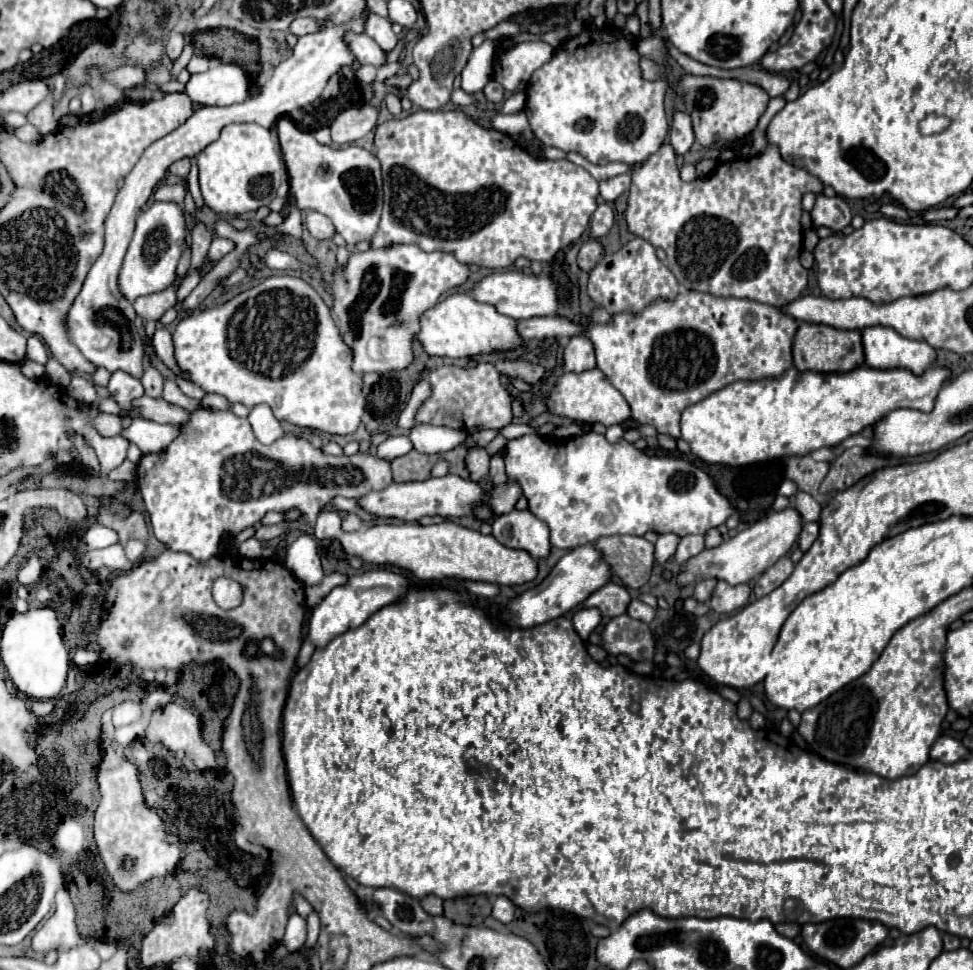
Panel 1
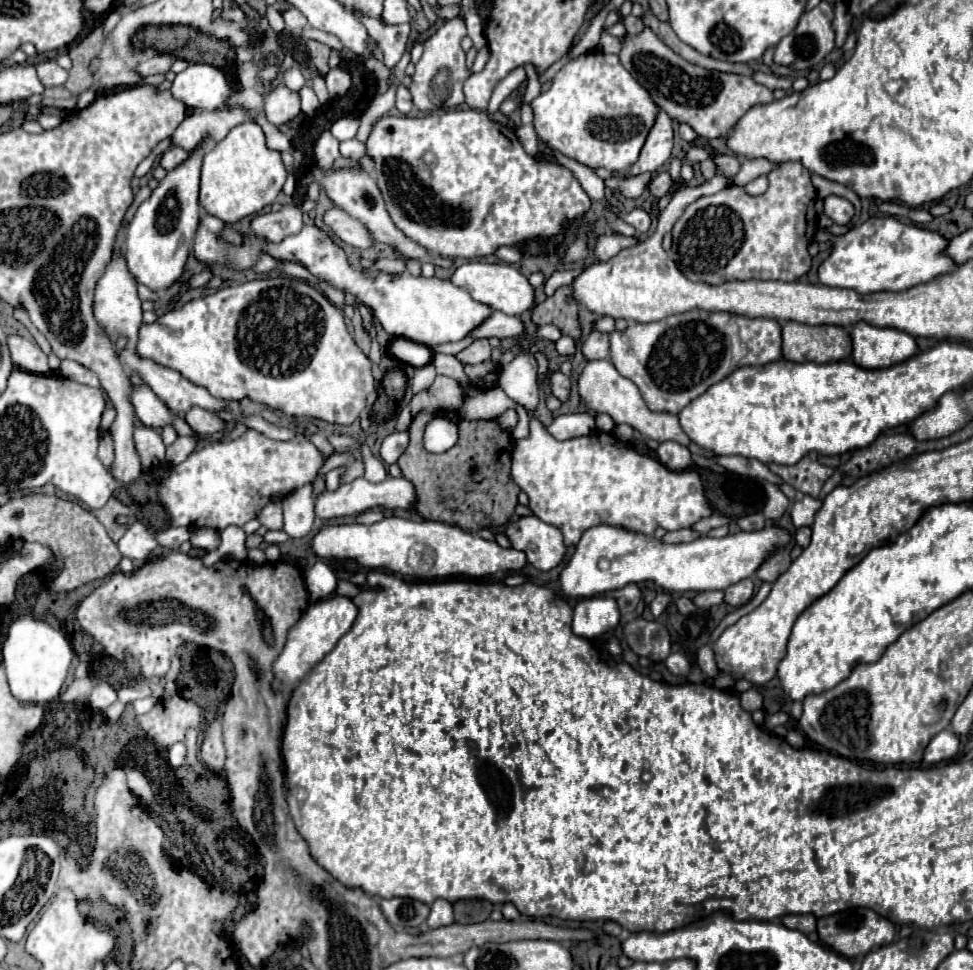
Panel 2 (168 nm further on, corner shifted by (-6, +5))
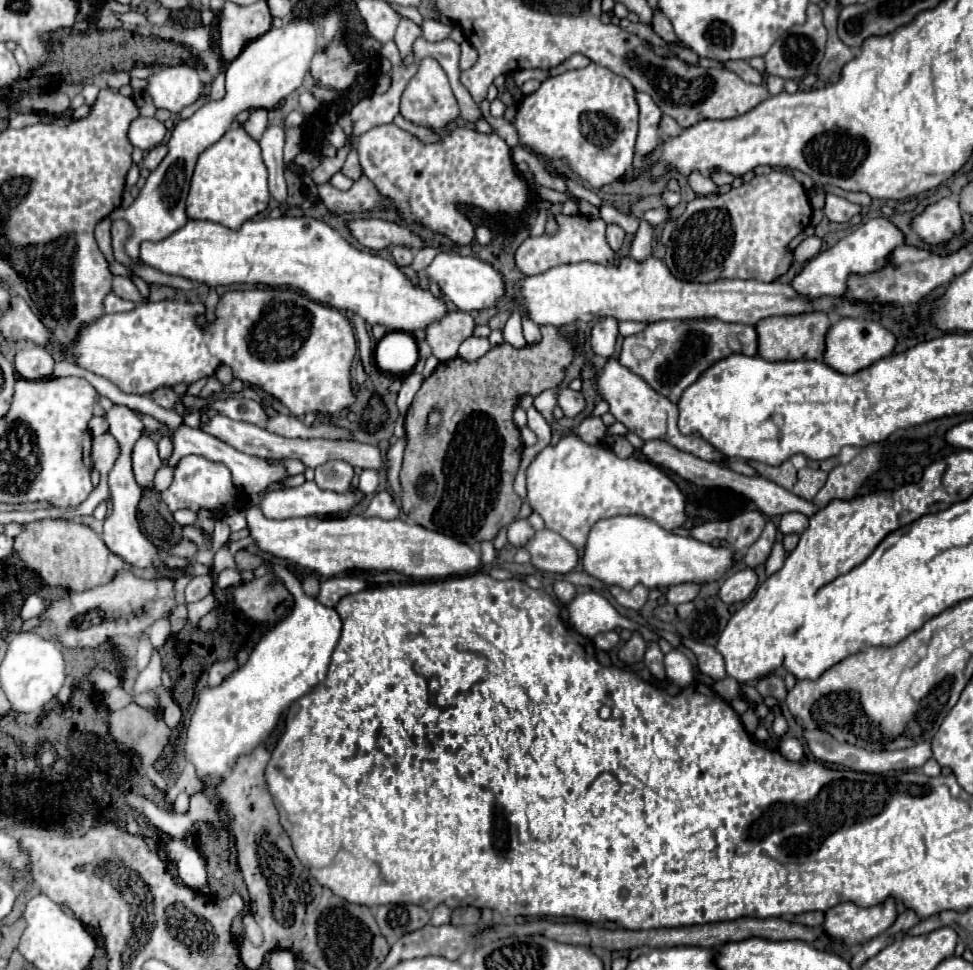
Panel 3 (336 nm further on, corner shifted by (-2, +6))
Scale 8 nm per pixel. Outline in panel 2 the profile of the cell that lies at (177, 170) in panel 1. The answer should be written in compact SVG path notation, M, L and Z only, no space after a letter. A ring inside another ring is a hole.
M171 147L163 157L161 157L161 167L165 167L167 171L171 171L173 167L179 167L185 159L189 159L189 153L179 149L179 147Z

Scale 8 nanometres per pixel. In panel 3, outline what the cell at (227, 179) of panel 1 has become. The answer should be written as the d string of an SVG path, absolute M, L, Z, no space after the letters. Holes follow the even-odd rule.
M231 128L217 144L199 156L187 194L185 212L191 220L221 222L223 226L237 230L237 226L245 220L263 212L267 202L267 168L263 164L259 144L243 128Z

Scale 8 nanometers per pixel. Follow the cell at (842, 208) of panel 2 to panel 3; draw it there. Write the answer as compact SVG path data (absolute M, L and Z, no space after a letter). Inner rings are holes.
M827 194L827 202L825 202L823 212L825 212L825 216L827 216L831 222L849 222L855 214L861 212L861 206L849 202L849 200L841 198L841 196Z

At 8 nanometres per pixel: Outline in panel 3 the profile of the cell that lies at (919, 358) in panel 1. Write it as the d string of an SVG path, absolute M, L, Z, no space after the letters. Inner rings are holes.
M841 318L825 334L823 362L841 374L855 374L857 370L863 370L865 366L871 366L873 362L889 356L893 352L893 346L895 346L895 336L887 328L883 328L877 320Z

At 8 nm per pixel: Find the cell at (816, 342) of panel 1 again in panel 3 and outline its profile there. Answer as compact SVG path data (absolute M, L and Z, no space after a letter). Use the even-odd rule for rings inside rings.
M825 312L793 314L793 318L763 318L757 322L757 354L765 360L821 360L825 348L825 332L831 320Z

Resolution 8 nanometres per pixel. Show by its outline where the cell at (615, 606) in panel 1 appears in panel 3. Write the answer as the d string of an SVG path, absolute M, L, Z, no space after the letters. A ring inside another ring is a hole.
M611 586L609 592L617 600L619 606L629 608L629 610L641 610L643 604L649 598L649 590L645 586L633 586L633 590L623 590L619 586Z

